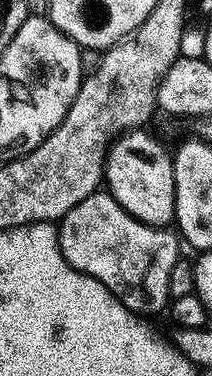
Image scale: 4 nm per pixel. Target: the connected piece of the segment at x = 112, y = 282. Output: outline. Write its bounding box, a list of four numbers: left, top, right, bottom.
[58,192,181,316]

